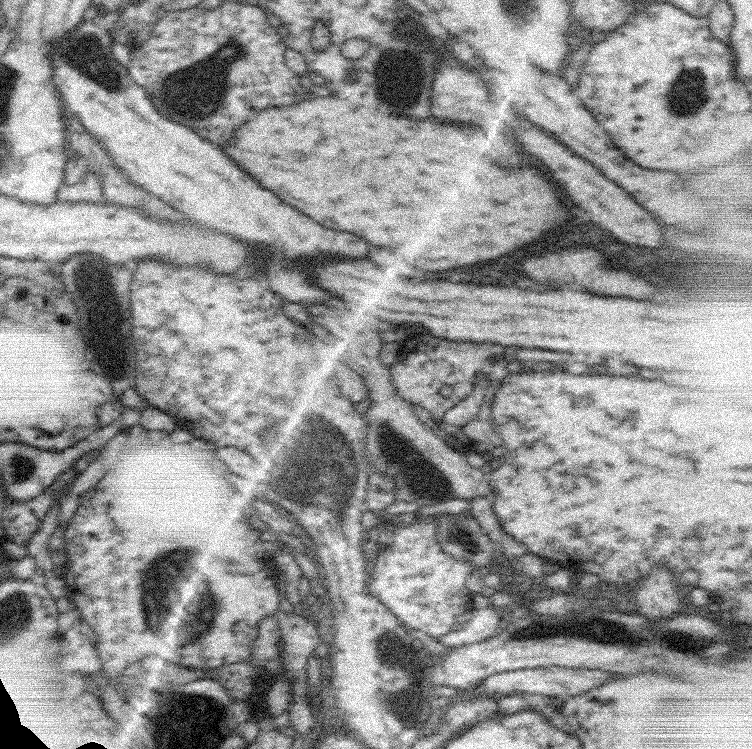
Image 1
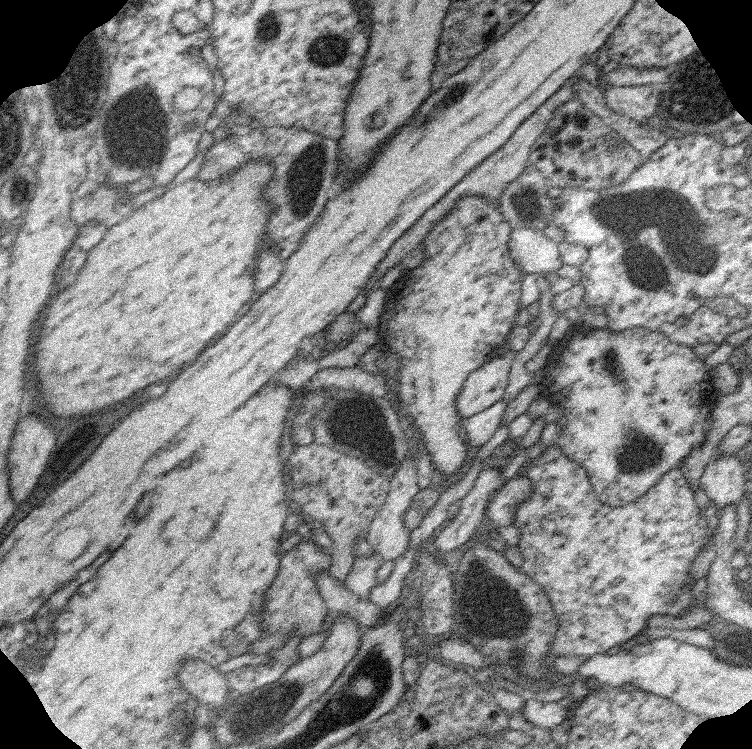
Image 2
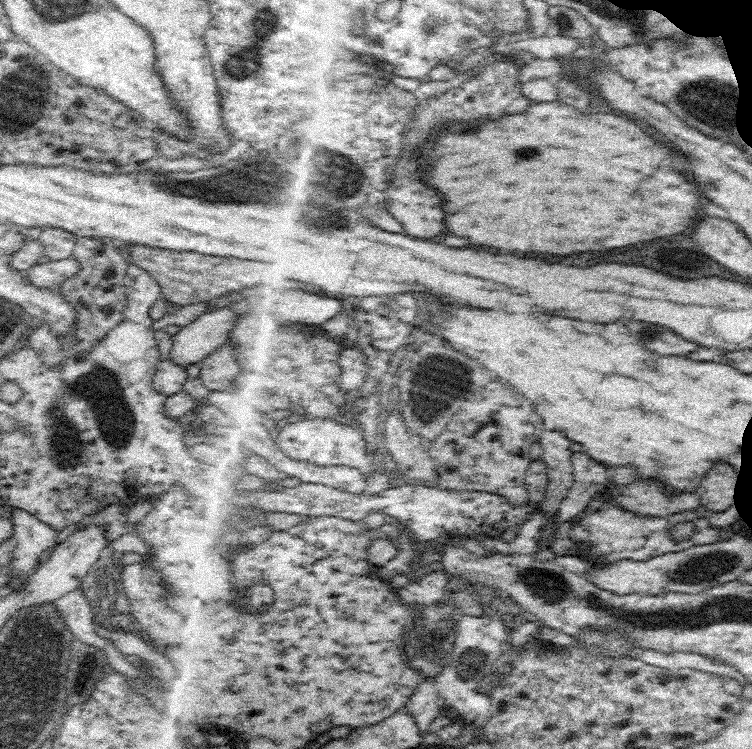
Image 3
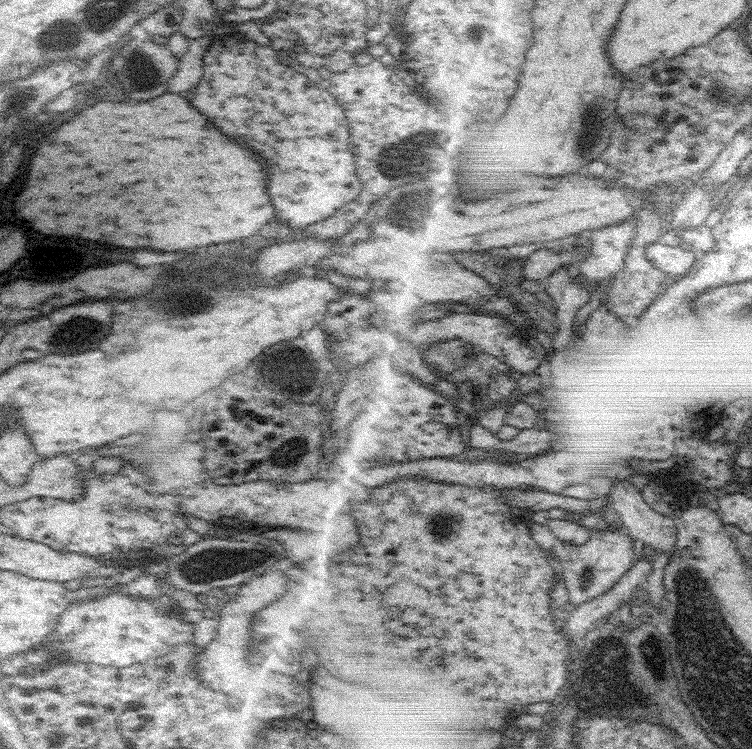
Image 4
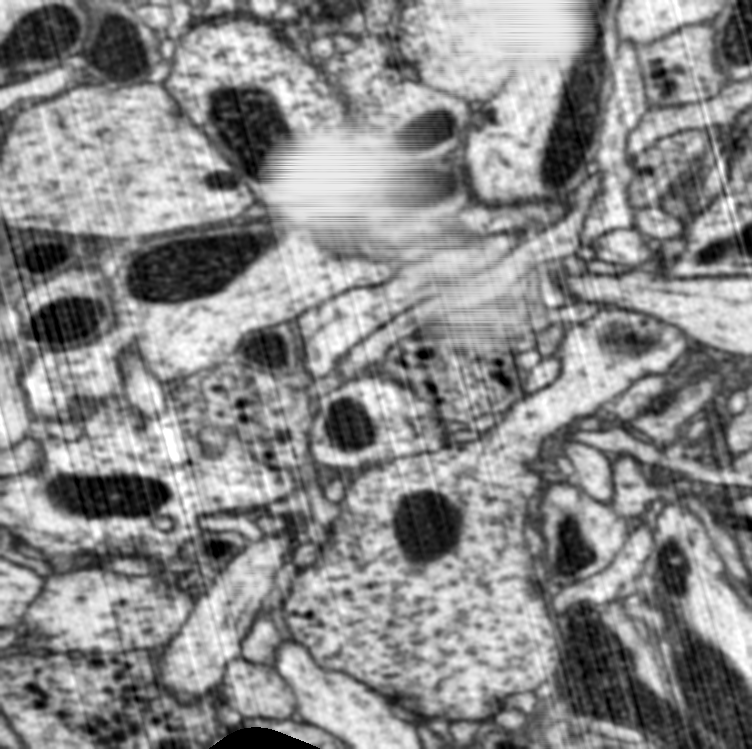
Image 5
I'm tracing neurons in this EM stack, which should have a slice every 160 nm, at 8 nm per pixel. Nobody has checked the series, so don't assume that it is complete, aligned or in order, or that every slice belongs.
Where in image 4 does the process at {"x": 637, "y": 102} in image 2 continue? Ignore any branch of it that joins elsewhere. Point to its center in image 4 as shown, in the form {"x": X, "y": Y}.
{"x": 675, "y": 260}

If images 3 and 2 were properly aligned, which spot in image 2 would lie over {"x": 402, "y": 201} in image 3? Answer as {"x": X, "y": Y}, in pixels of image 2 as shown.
{"x": 245, "y": 247}

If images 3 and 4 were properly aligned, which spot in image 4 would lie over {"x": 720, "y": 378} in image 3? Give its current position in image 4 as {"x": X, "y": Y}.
{"x": 26, "y": 378}

